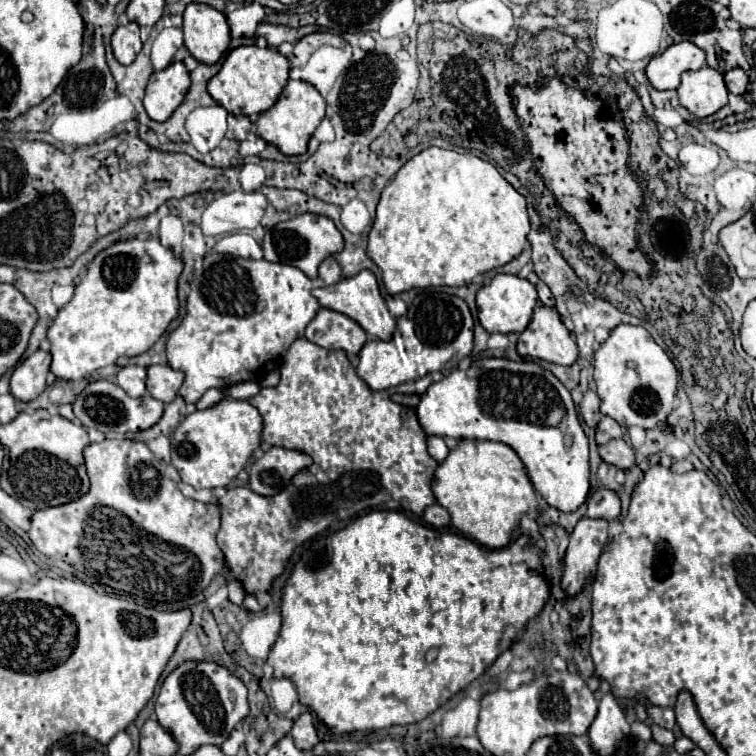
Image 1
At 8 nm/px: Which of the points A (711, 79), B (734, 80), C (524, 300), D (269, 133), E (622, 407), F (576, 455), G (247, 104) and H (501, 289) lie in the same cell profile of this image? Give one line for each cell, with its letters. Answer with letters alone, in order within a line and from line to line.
A
B
C H
D
E
F
G

